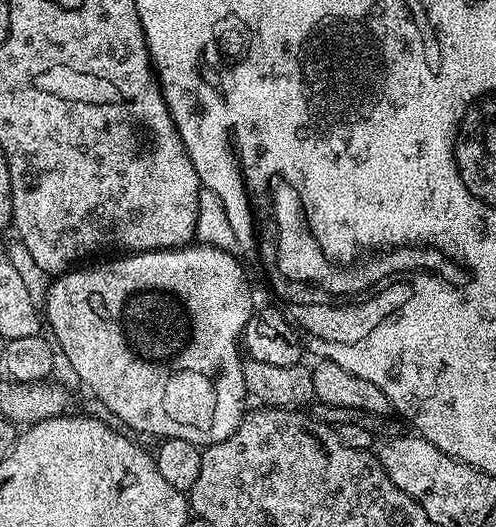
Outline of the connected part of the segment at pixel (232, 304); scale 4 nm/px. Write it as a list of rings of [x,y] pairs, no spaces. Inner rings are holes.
[[[195,243],[193,246],[184,248],[165,248],[163,252],[122,254],[114,258],[118,260],[110,260],[107,264],[94,264],[91,268],[78,266],[73,270],[55,275],[49,281],[44,305],[44,320],[48,328],[54,331],[55,337],[53,336],[53,339],[60,349],[61,355],[66,356],[68,362],[72,362],[72,370],[76,370],[78,375],[78,384],[82,386],[87,384],[91,394],[116,419],[123,420],[131,428],[131,430],[129,429],[131,433],[147,432],[150,436],[158,436],[157,438],[168,440],[184,438],[184,442],[209,446],[228,438],[236,430],[236,426],[240,426],[244,409],[247,407],[245,404],[248,404],[244,374],[242,373],[244,360],[240,355],[240,341],[248,318],[251,312],[255,311],[256,304],[250,301],[250,284],[246,281],[245,270],[225,268],[225,256],[228,256],[227,249],[211,248],[208,244]],[[174,304],[180,311],[186,312],[186,321],[182,324],[183,330],[186,331],[186,341],[183,342],[182,349],[174,348]]]

